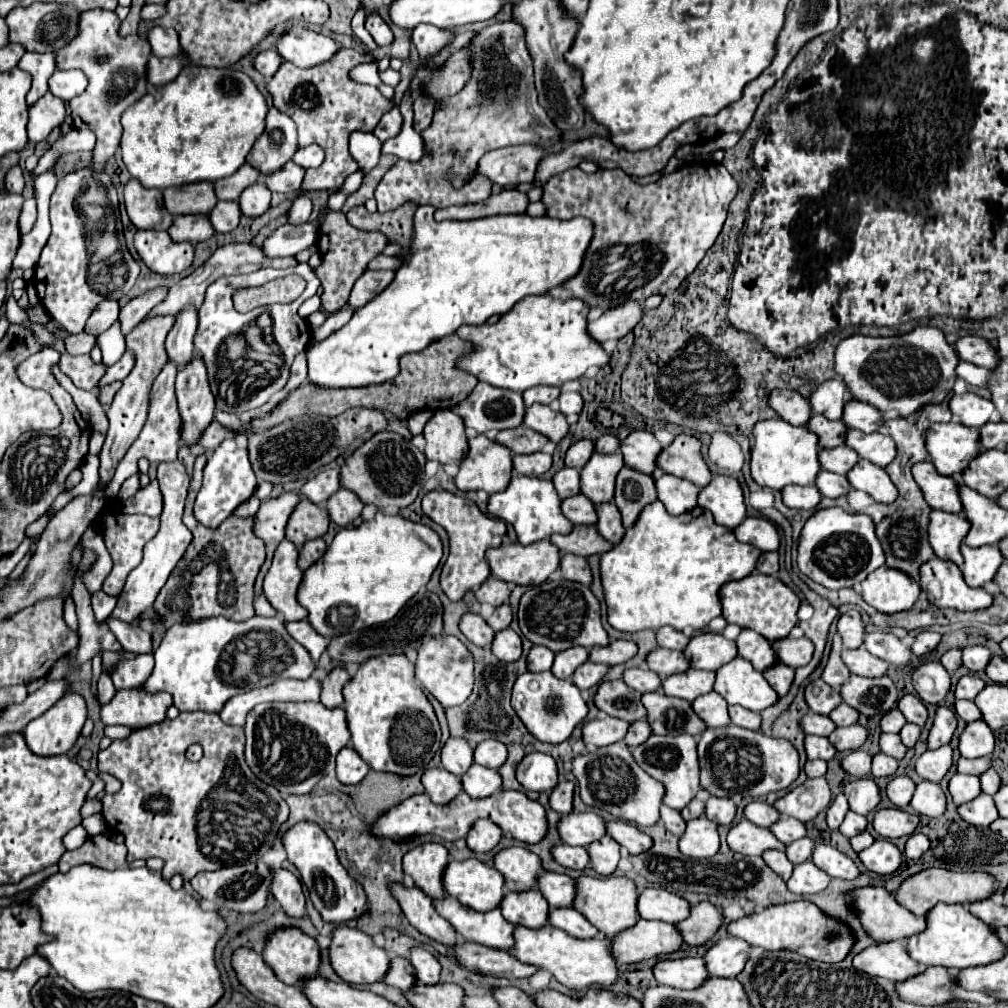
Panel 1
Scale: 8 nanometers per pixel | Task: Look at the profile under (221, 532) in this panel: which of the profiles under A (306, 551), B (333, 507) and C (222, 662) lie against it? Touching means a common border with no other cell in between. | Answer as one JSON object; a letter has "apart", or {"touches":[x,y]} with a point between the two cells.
{"A":"apart","B":"apart","C":{"touches":[210,617]}}

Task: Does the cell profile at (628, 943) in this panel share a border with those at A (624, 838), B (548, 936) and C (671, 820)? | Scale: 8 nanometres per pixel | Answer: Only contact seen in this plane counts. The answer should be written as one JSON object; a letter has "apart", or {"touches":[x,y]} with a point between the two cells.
{"A":"apart","B":{"touches":[613,953]},"C":"apart"}

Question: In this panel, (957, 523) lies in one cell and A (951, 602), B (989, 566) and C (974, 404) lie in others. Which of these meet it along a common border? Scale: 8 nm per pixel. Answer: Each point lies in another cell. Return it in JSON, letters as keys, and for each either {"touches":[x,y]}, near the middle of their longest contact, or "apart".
{"A":{"touches":[948,560]},"B":{"touches":[962,555]},"C":"apart"}

